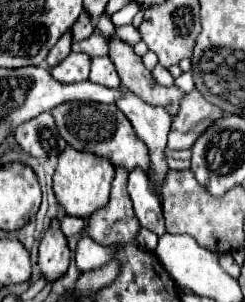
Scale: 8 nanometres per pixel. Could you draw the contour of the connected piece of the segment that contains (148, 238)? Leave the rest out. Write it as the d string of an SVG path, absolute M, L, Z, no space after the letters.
M140 229L140 233L138 233L138 239L142 239L142 241L138 241L138 245L146 247L148 251L154 251L154 247L156 247L156 241L158 241L158 237L156 237L152 231L148 231L148 229Z

